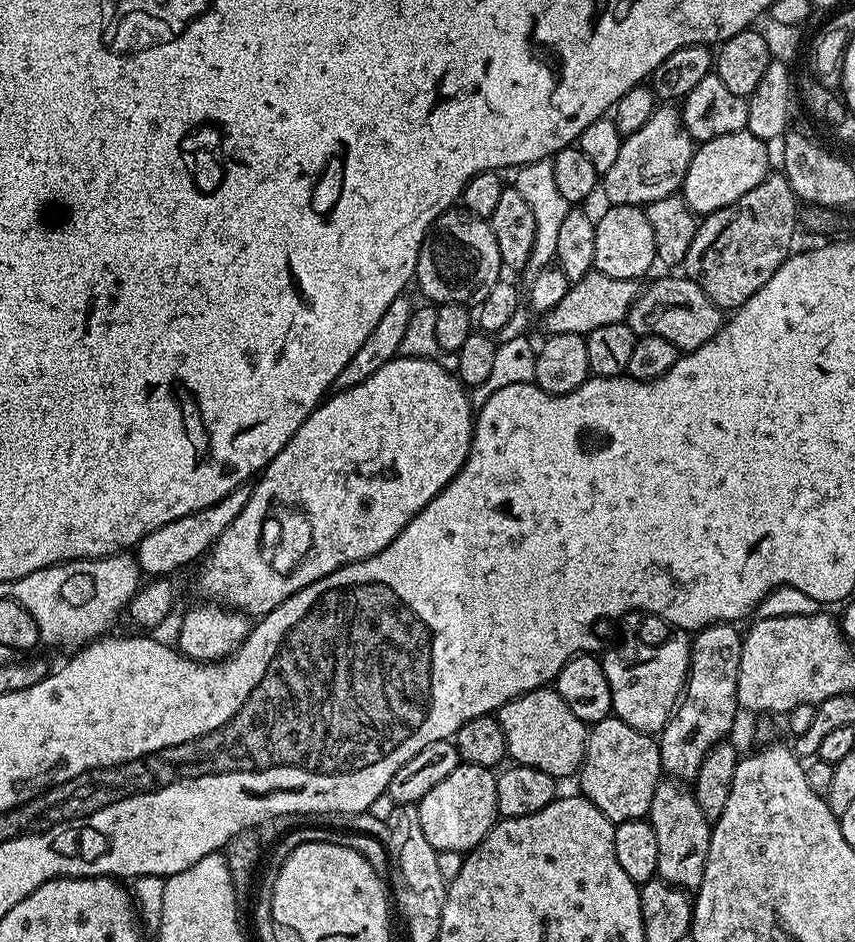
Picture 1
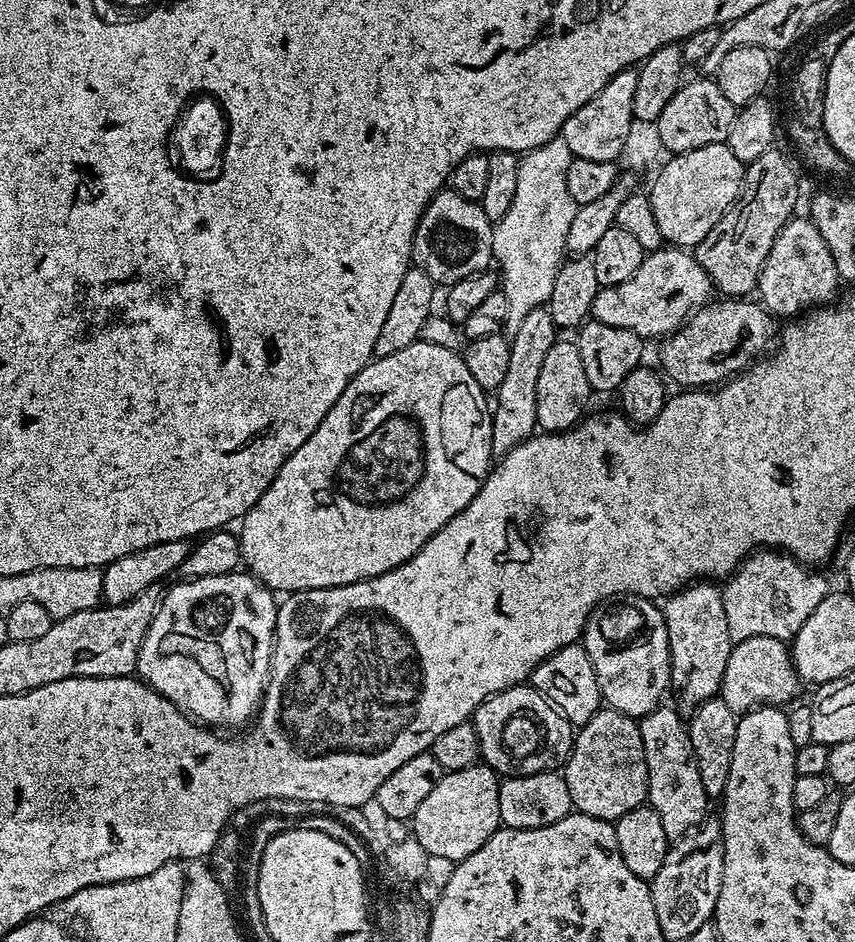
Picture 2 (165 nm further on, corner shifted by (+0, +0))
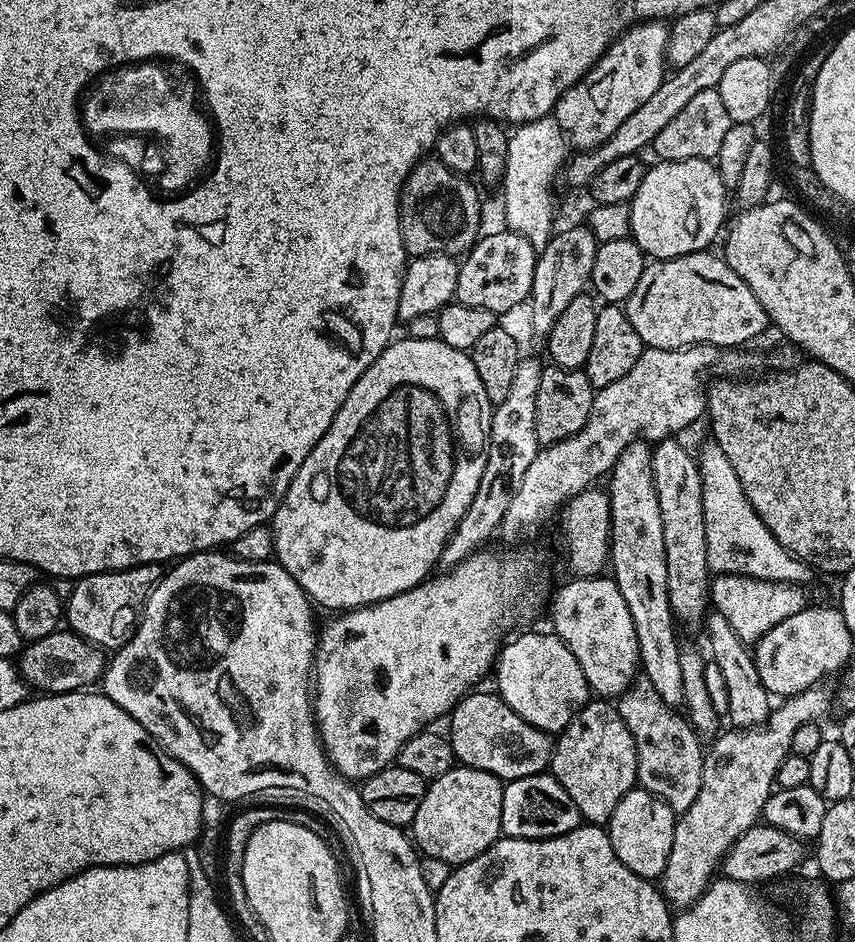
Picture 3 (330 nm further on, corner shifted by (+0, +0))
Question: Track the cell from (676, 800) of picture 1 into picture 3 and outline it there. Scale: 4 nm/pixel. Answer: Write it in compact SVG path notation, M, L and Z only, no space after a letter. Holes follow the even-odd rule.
M643 674L637 675L628 689L618 697L618 707L622 722L626 722L636 743L636 779L639 787L662 798L662 802L666 802L666 806L670 806L674 813L690 810L702 786L705 749L702 744L700 748L701 737L677 709L662 702L658 690L650 686Z

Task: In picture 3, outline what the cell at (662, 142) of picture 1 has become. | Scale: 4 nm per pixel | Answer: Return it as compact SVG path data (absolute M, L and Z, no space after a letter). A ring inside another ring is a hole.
M581 226L553 235L548 244L539 249L528 307L532 324L540 338L547 337L554 322L558 322L558 314L562 314L562 310L566 310L566 306L570 306L570 302L574 302L574 298L581 296L589 287L597 247L598 241L592 231Z

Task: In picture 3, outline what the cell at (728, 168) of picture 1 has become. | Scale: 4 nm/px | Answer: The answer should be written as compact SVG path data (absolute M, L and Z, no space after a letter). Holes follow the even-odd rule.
M660 160L645 171L642 186L638 186L628 204L630 238L652 260L669 260L711 249L726 224L724 195L720 171L712 160Z

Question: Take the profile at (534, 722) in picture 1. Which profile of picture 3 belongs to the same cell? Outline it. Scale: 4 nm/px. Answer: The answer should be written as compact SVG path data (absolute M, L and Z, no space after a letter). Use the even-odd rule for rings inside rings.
M469 691L450 713L452 725L446 729L457 761L466 768L480 768L497 776L501 782L539 776L552 763L554 740L551 735L518 718L495 691Z

